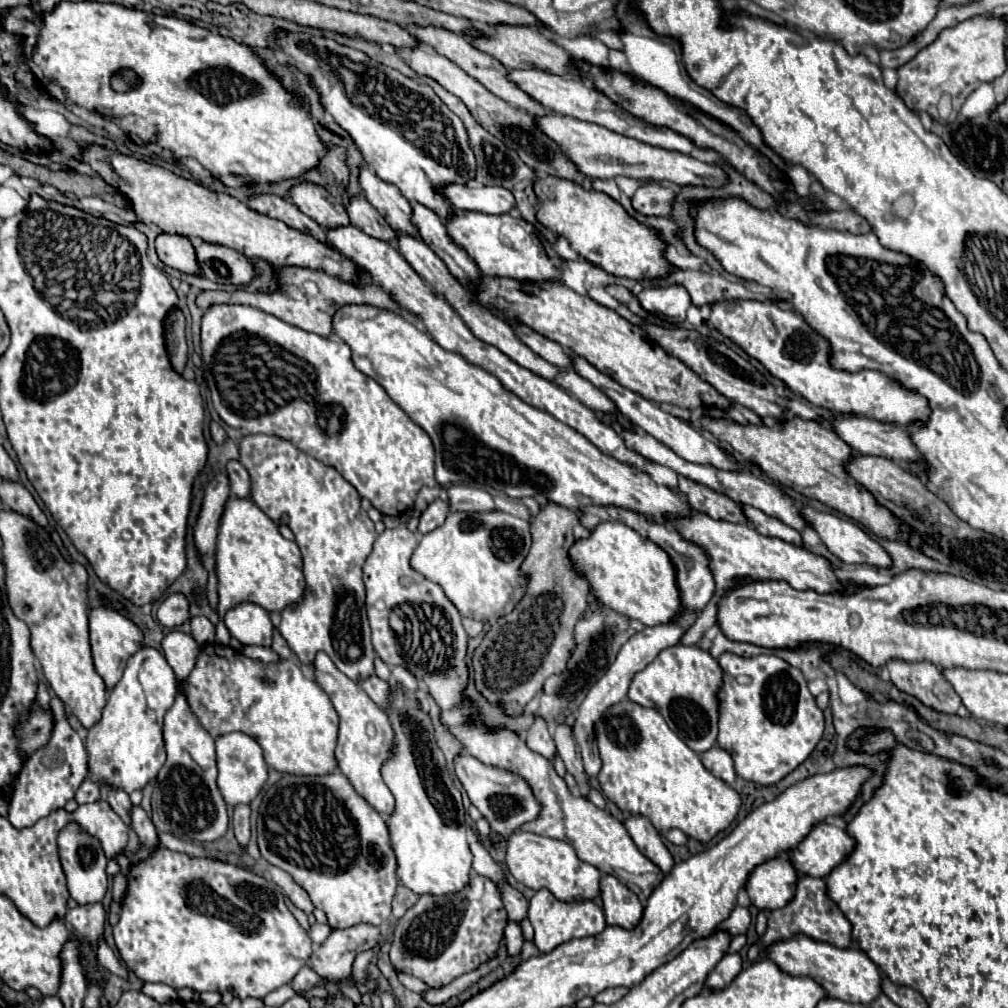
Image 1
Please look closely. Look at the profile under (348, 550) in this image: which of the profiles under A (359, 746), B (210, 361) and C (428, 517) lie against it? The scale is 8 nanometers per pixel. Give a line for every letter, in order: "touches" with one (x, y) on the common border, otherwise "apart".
A: touches (335, 665)
B: touches (310, 456)
C: apart

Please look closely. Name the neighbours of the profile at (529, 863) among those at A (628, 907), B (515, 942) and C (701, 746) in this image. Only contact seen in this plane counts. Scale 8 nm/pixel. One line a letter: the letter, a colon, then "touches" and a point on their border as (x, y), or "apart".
A: touches (600, 885)
B: apart
C: apart

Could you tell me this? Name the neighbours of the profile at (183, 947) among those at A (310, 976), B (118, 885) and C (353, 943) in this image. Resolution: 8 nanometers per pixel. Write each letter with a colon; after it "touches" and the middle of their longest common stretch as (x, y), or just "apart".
A: touches (298, 973)
B: touches (125, 890)
C: touches (310, 955)

